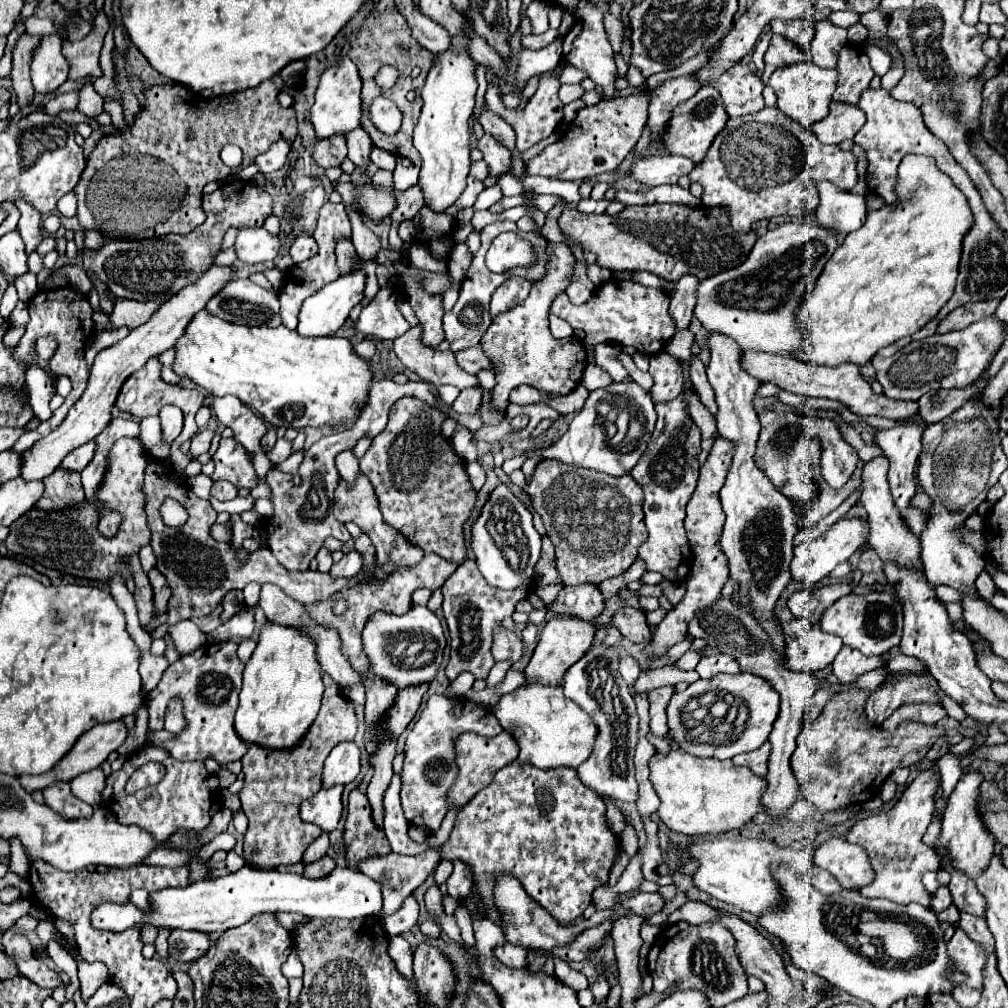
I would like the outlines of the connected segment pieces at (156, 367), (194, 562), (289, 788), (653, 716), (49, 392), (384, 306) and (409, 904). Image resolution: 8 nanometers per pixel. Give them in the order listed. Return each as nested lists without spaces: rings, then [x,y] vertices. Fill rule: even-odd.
[[[156,357],[148,359],[148,363],[142,369],[138,369],[134,375],[130,375],[130,379],[126,379],[126,383],[122,385],[122,391],[118,395],[116,407],[120,411],[126,411],[126,413],[138,417],[138,419],[144,419],[144,417],[150,417],[150,415],[158,415],[158,411],[164,405],[178,405],[182,409],[182,413],[184,413],[184,425],[186,425],[184,427],[184,433],[176,439],[176,445],[182,445],[184,441],[192,439],[196,435],[196,431],[198,431],[194,417],[196,417],[198,409],[204,405],[204,395],[198,389],[192,389],[190,391],[190,389],[182,389],[178,385],[164,383],[160,379],[160,369],[162,369],[162,365],[160,365],[160,361]]]
[[[148,455],[148,465],[146,465],[146,475],[144,475],[144,497],[146,497],[146,517],[148,517],[148,527],[152,531],[150,545],[152,551],[158,559],[158,571],[166,577],[172,597],[168,601],[168,625],[174,625],[182,619],[194,619],[194,617],[206,617],[216,609],[224,595],[232,589],[244,589],[246,583],[256,581],[258,585],[264,583],[274,583],[278,585],[286,595],[292,599],[308,605],[316,601],[330,599],[334,593],[338,593],[342,587],[354,585],[354,581],[364,579],[362,573],[358,573],[354,579],[330,579],[328,573],[318,573],[318,571],[286,571],[268,549],[258,549],[250,555],[250,561],[246,565],[238,563],[234,557],[234,551],[228,547],[228,543],[218,543],[210,537],[210,527],[216,521],[216,511],[210,507],[206,499],[200,499],[192,493],[192,489],[184,483],[172,481],[172,467],[166,461],[154,459]],[[166,497],[176,497],[190,513],[188,523],[182,529],[172,529],[162,523],[160,517],[160,505]]]
[[[324,673],[324,695],[322,695],[322,707],[320,713],[314,721],[314,725],[310,727],[306,739],[302,741],[302,747],[298,747],[298,751],[260,751],[260,747],[248,747],[248,753],[242,757],[242,771],[246,775],[244,779],[244,787],[238,793],[240,801],[242,801],[242,811],[248,817],[248,831],[244,835],[244,859],[246,863],[254,863],[262,869],[276,869],[280,865],[292,865],[298,863],[302,859],[302,853],[306,851],[306,847],[320,837],[322,829],[314,827],[310,823],[302,823],[302,819],[298,819],[298,807],[304,799],[314,797],[320,789],[322,789],[322,767],[324,767],[324,759],[328,757],[328,753],[344,741],[352,741],[356,735],[356,713],[354,713],[354,705],[350,703],[350,699],[338,695],[338,685],[334,683],[334,679],[330,679],[330,675]]]
[[[660,687],[648,693],[650,701],[650,731],[658,737],[666,735],[668,725],[666,725],[666,705],[670,697],[674,695],[674,687]]]
[[[30,367],[30,371],[26,373],[26,385],[30,391],[30,405],[34,415],[40,421],[46,421],[52,417],[52,409],[48,407],[52,395],[56,393],[56,387],[50,383],[50,379],[46,381],[46,375],[42,375],[42,371]]]
[[[388,287],[380,289],[378,295],[370,301],[370,305],[362,309],[356,329],[380,341],[382,339],[394,341],[400,335],[404,335],[410,329],[410,325],[398,311],[396,299],[398,299],[396,289],[388,289]]]
[[[412,895],[404,899],[402,907],[396,913],[382,917],[382,923],[384,923],[384,929],[386,929],[388,935],[400,935],[404,931],[410,931],[418,923],[418,903],[416,903],[416,899]]]

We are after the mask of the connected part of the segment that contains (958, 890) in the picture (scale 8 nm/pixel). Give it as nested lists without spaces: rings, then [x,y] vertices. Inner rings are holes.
[[[954,871],[950,873],[952,881],[950,881],[950,895],[952,895],[952,905],[958,907],[958,911],[976,915],[976,917],[984,917],[986,913],[986,899],[978,893],[976,885],[972,879],[966,879],[966,875],[954,875]]]

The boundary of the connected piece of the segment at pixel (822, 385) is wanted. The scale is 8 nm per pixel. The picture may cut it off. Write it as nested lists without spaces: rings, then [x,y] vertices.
[[[742,349],[740,353],[740,363],[742,369],[746,373],[750,373],[752,377],[756,377],[760,383],[774,383],[776,387],[784,389],[784,391],[792,391],[792,393],[800,393],[806,397],[826,397],[826,399],[836,399],[844,405],[850,407],[852,413],[860,415],[860,417],[868,417],[868,415],[880,415],[880,417],[888,417],[888,419],[902,419],[902,417],[910,417],[910,415],[918,415],[918,403],[910,403],[910,401],[894,401],[888,399],[886,395],[876,395],[870,389],[870,383],[862,379],[862,375],[858,375],[858,367],[856,365],[840,365],[840,367],[814,367],[808,363],[802,363],[798,359],[792,357],[782,357],[782,355],[770,355],[770,353],[762,353],[762,351],[746,351]]]

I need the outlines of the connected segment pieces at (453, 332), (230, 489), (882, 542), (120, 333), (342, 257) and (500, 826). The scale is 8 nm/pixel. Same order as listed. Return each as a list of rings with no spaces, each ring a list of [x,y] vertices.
[[[494,221],[490,225],[486,225],[480,235],[482,235],[482,245],[480,249],[474,253],[474,259],[472,259],[472,265],[462,281],[462,289],[460,289],[460,297],[458,297],[458,303],[454,305],[452,311],[448,311],[444,315],[444,339],[450,343],[450,351],[452,353],[458,353],[462,349],[470,349],[474,345],[480,343],[482,335],[486,333],[488,325],[492,323],[490,319],[490,313],[488,313],[488,305],[490,305],[490,297],[492,293],[506,281],[508,275],[496,275],[492,271],[488,271],[488,267],[484,265],[484,257],[486,257],[486,251],[490,247],[490,243],[494,241],[494,237],[498,237],[502,231],[518,231],[516,223],[514,221]]]
[[[215,481],[211,488],[211,495],[216,497],[218,500],[230,500],[236,497],[238,489],[228,481]]]
[[[876,457],[872,459],[870,463],[866,463],[864,467],[864,473],[862,473],[862,485],[864,485],[864,491],[862,491],[862,497],[860,497],[860,503],[866,507],[868,511],[868,523],[870,523],[870,537],[868,537],[868,543],[874,547],[874,551],[880,555],[880,559],[886,559],[886,561],[892,561],[900,567],[906,567],[910,571],[922,571],[924,565],[922,565],[922,559],[920,559],[920,541],[918,537],[908,529],[900,509],[896,507],[894,503],[894,497],[890,493],[890,487],[888,487],[888,479],[886,479],[886,473],[888,473],[888,459],[886,457]]]
[[[126,327],[116,329],[116,331],[102,331],[102,333],[96,333],[96,335],[90,339],[90,343],[88,343],[88,351],[84,353],[84,359],[86,359],[88,369],[92,367],[94,357],[98,355],[98,351],[102,351],[102,349],[106,349],[106,347],[112,347],[114,343],[118,343],[120,339],[124,339],[128,333],[130,333],[130,329],[126,329]]]
[[[350,239],[336,241],[336,261],[338,261],[338,267],[340,267],[342,273],[346,273],[346,271],[350,271],[354,267],[360,267],[356,249],[354,249]]]
[[[518,759],[500,769],[494,775],[492,783],[484,787],[466,807],[462,807],[454,821],[450,839],[440,849],[442,859],[462,859],[472,867],[474,881],[482,891],[488,915],[494,923],[500,923],[498,913],[492,905],[494,875],[516,875],[522,881],[526,893],[542,903],[542,907],[546,907],[558,923],[574,923],[590,905],[592,891],[608,881],[616,853],[618,845],[614,833],[606,823],[604,799],[596,791],[590,791],[578,779],[576,771],[562,771],[562,767],[546,771]]]

